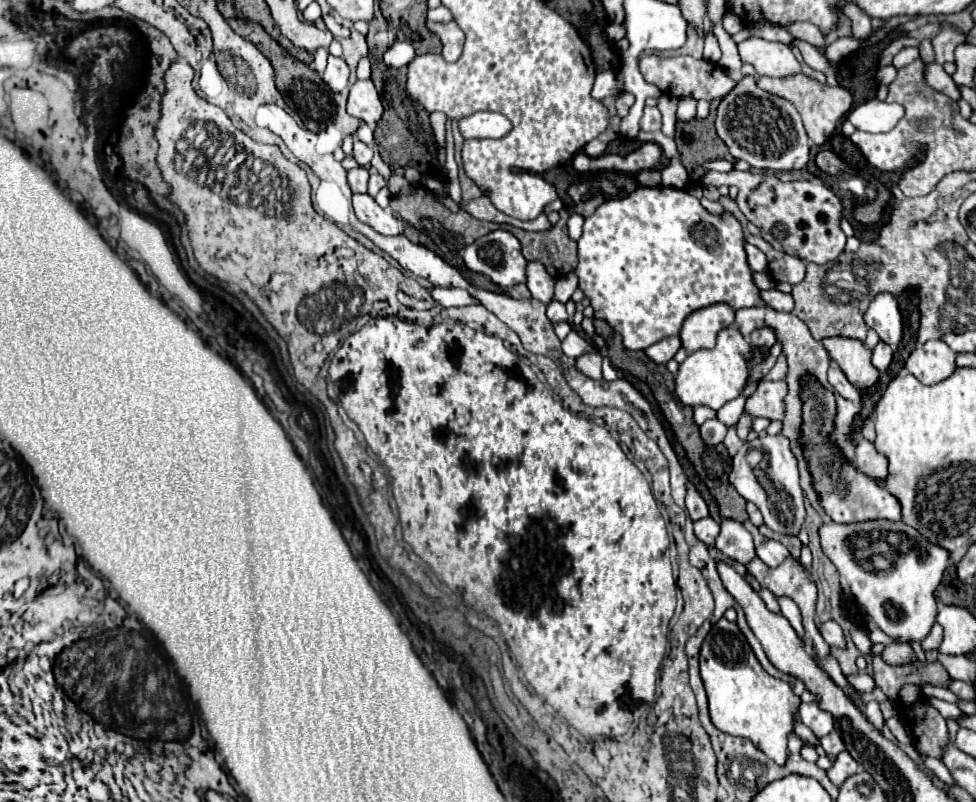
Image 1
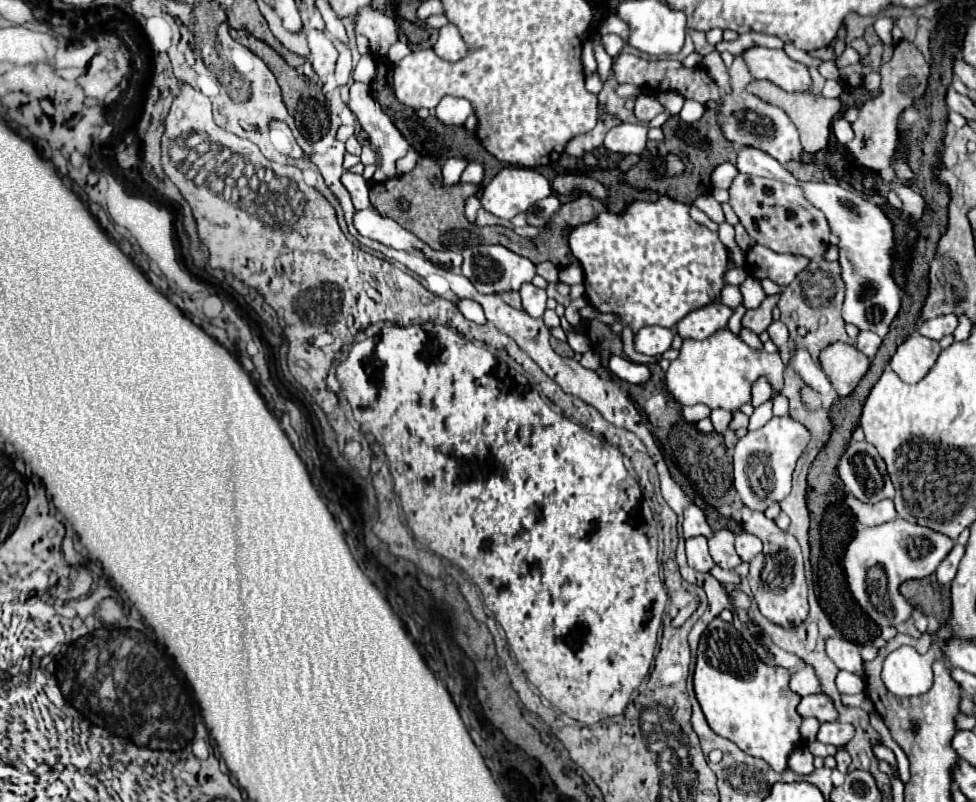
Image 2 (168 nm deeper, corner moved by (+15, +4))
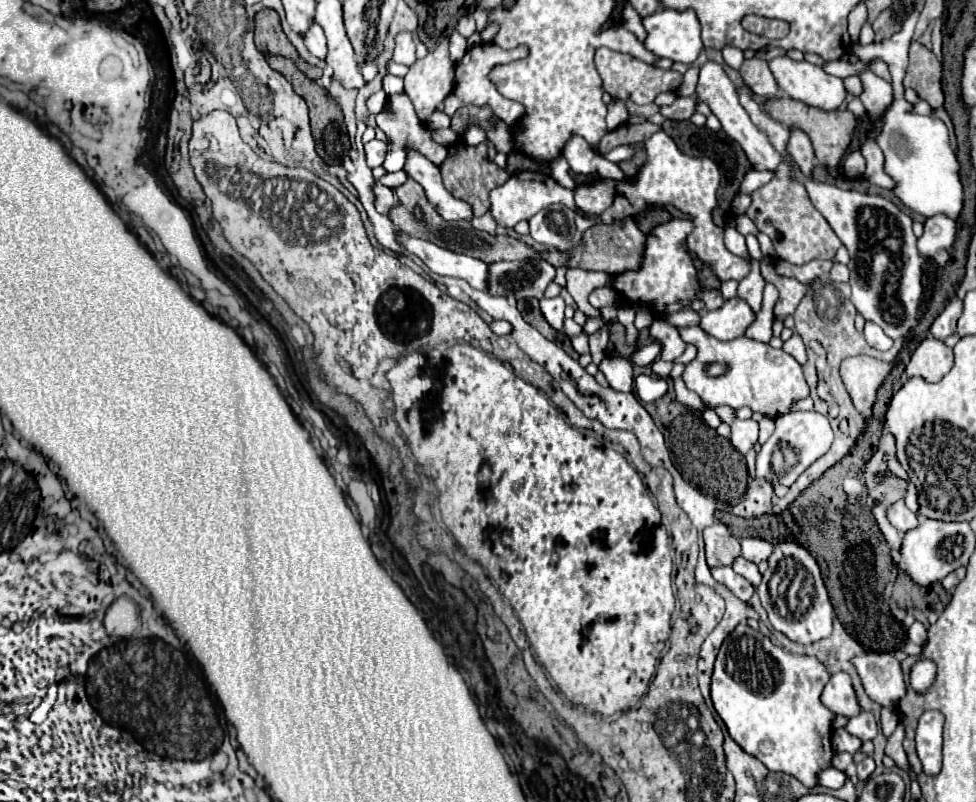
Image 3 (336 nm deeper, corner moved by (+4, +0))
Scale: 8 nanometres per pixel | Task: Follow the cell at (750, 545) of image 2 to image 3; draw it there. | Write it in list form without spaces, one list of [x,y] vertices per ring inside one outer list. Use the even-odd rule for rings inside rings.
[[[744,538],[742,540],[742,556],[754,564],[760,564],[772,554],[772,544],[762,538]]]

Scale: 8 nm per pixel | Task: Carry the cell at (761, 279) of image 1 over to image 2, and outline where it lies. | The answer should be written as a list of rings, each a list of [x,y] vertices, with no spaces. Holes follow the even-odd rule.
[[[729,268],[725,272],[725,284],[731,284],[731,286],[741,286],[745,278],[747,278],[745,268]]]

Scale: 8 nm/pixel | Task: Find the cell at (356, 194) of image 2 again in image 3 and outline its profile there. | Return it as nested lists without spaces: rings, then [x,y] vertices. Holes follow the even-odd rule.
[[[374,184],[372,192],[374,192],[374,206],[380,214],[388,214],[388,210],[398,204],[398,198],[396,198],[394,190],[390,190],[382,184]]]

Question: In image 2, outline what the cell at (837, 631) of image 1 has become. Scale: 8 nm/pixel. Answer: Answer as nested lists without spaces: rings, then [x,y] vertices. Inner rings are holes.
[[[829,638],[827,640],[827,656],[835,662],[839,670],[857,674],[863,682],[867,682],[867,672],[865,672],[865,662],[861,658],[859,646],[843,640],[843,638]]]

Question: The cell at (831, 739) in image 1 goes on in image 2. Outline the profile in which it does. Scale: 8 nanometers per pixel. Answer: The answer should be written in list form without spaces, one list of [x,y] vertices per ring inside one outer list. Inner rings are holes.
[[[825,722],[821,724],[821,730],[817,734],[817,740],[823,744],[847,744],[855,734],[855,728],[851,724],[843,722]]]

